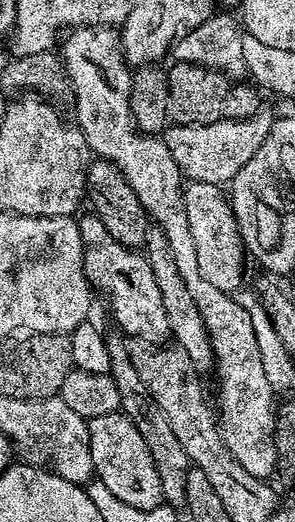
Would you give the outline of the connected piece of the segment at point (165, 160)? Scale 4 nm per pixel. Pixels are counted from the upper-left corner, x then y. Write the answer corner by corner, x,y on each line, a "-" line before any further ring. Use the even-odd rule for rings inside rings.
81,25
62,38
61,50
62,72
66,80
71,80
71,93
75,96
74,124
85,135
87,148
96,158
113,163
125,175
129,187
133,187
137,199
141,199
141,207
145,207
148,218
163,230
165,239
169,239
169,248
173,251
173,259
177,267
181,267
181,279
185,279
185,287
189,287
189,295
193,295
193,303
197,303
197,311
201,311
201,319
205,319
205,327
211,336
214,349
215,376
219,383
219,407
217,405
217,421
223,441
234,459
247,472
259,479
268,480
276,472
276,415
273,394
275,388
268,381
259,353
259,345
254,337
253,323
250,315
237,302
230,292
223,292
213,287
208,279
201,275
197,263
197,251
194,250
192,232
189,231
189,220
186,214
184,190
185,178
177,167
177,159
169,155
169,147
162,136
142,133
135,126
135,117
129,107
131,94
132,66
128,65
123,54
123,38
118,28
109,25

